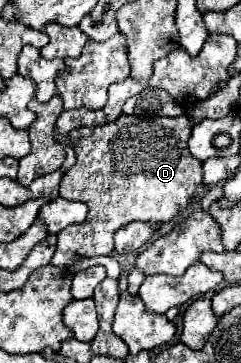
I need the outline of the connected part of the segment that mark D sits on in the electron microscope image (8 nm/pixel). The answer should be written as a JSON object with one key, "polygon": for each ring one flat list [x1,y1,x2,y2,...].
{"polygon":[[120,116,116,122,102,126,80,126,72,130,70,138,74,142,76,164,62,176,60,196,66,200,80,200,88,204,90,212,84,224,70,226,58,234,58,248,52,256,52,266,74,270,74,260,108,256,112,252,112,236,120,226,128,222,168,222,174,220,192,200,196,188,202,184,202,162,192,158,188,152,192,122,186,116,178,118,136,118]]}

